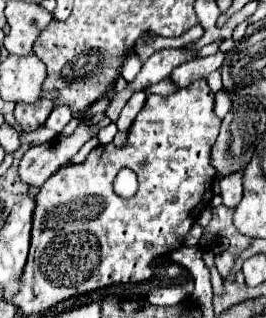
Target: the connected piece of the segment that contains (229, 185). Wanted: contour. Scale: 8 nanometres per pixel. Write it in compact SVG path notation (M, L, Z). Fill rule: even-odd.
M242 171L236 175L226 175L226 179L220 181L220 197L226 207L236 207L242 199Z

